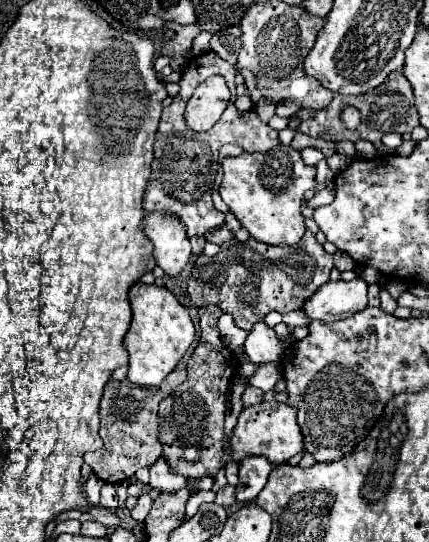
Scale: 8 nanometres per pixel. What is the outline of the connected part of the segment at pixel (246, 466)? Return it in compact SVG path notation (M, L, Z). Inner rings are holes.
M250 455L240 461L240 477L236 485L236 499L242 503L252 501L268 481L272 465L266 457Z

